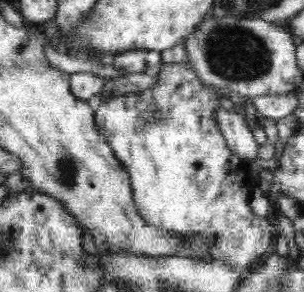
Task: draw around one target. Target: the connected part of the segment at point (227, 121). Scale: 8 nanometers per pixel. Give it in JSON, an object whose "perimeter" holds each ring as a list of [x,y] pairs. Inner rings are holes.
{"perimeter":[[[220,109],[216,111],[217,123],[225,136],[227,147],[244,161],[254,161],[258,157],[259,143],[246,124],[245,116]]]}

